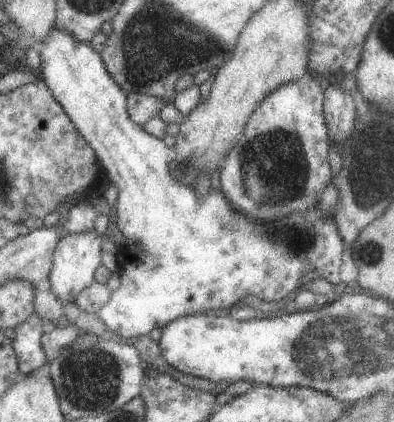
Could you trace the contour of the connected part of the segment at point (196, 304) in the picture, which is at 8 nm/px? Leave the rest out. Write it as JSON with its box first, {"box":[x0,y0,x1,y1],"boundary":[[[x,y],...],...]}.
{"box":[37,25,343,338],"boundary":[[[51,25],[49,32],[37,45],[40,58],[39,80],[61,106],[75,130],[97,158],[108,184],[115,186],[115,221],[118,231],[129,249],[128,266],[117,269],[119,286],[95,313],[105,330],[122,338],[145,336],[153,328],[161,328],[174,318],[203,312],[227,310],[240,305],[241,298],[251,294],[259,300],[273,302],[297,289],[297,282],[305,282],[306,273],[317,272],[329,284],[337,284],[343,256],[343,240],[335,230],[333,219],[323,216],[318,206],[305,212],[289,212],[289,216],[269,222],[255,222],[243,212],[231,208],[220,190],[210,188],[207,194],[197,196],[194,186],[179,182],[181,165],[174,164],[170,147],[162,139],[143,131],[128,117],[126,92],[105,72],[100,53],[88,42],[79,42],[69,32]]]}

